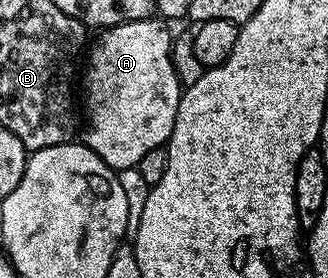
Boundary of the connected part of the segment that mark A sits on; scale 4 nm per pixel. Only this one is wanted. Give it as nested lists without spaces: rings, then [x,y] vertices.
[[[152,17],[142,19],[141,21],[129,21],[125,25],[117,25],[109,27],[106,31],[98,32],[94,36],[93,42],[90,44],[89,50],[85,55],[85,63],[87,59],[87,72],[81,75],[81,91],[83,87],[84,99],[81,99],[81,107],[87,110],[87,128],[84,129],[83,135],[81,131],[82,142],[87,144],[89,149],[93,149],[93,153],[97,153],[97,157],[101,157],[101,161],[105,161],[105,165],[115,168],[116,172],[121,172],[127,167],[138,167],[141,157],[145,157],[145,153],[149,153],[149,149],[157,149],[163,147],[167,142],[167,138],[173,133],[173,125],[177,117],[177,105],[181,94],[181,84],[177,73],[173,69],[173,61],[171,60],[171,52],[173,44],[171,44],[171,35],[167,32],[168,24],[162,18]]]

